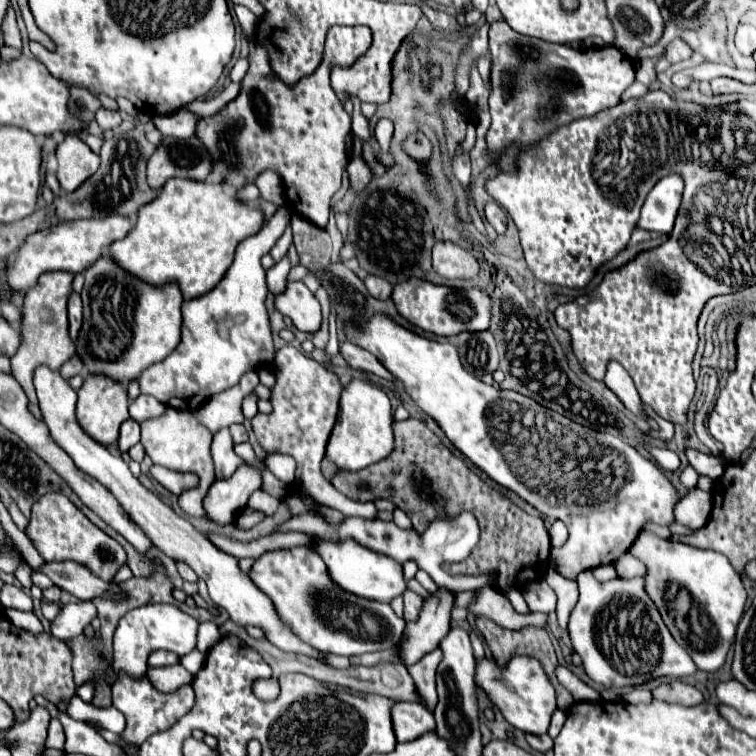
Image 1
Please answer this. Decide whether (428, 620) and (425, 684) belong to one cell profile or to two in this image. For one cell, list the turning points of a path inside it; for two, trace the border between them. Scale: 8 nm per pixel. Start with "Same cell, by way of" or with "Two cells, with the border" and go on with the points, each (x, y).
Two cells, with the border (407, 666), (415, 664), (417, 661), (420, 661), (423, 655), (430, 653), (431, 651), (433, 651), (433, 649), (436, 649), (439, 646)

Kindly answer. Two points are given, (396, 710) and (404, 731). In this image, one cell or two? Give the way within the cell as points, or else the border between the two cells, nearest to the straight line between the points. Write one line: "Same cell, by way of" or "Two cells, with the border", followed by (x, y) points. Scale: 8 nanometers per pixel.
Same cell, by way of (399, 721)

